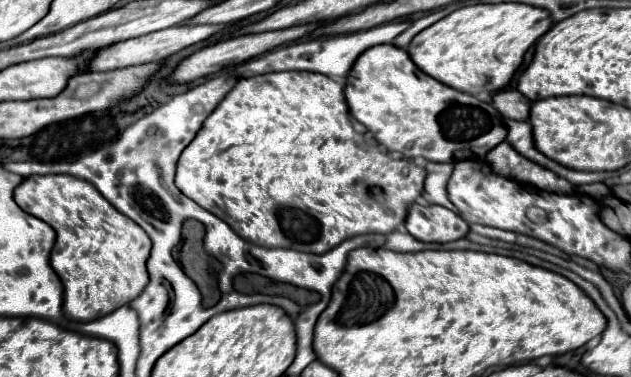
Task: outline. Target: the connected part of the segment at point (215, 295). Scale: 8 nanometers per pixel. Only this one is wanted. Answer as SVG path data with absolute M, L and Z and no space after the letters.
M195 219L185 221L181 257L178 246L174 248L172 254L175 259L179 258L181 261L185 275L191 277L199 287L203 297L203 307L213 307L221 297L217 276L222 265L216 258L205 253L203 237L205 237L205 227L199 221Z

